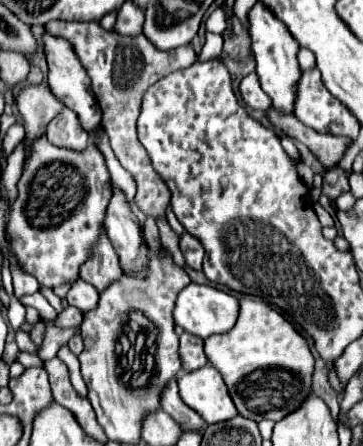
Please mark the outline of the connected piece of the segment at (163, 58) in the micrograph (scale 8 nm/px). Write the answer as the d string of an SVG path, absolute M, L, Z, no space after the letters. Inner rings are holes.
M57 19L57 21L49 21L45 25L45 29L55 37L69 39L69 43L73 43L75 53L79 55L79 61L87 69L87 73L91 77L91 91L103 111L101 125L111 139L111 147L113 147L121 167L125 171L129 171L137 183L137 195L135 195L137 207L153 219L165 217L165 209L169 205L171 193L169 193L165 181L151 167L151 159L137 139L135 123L139 117L143 93L155 81L163 79L165 75L173 73L173 71L187 69L195 61L195 53L193 53L191 45L183 45L173 51L159 51L157 47L153 47L153 43L149 43L145 39L145 35L123 37L123 35L117 35L115 31L105 31L97 21L71 23L71 21Z

